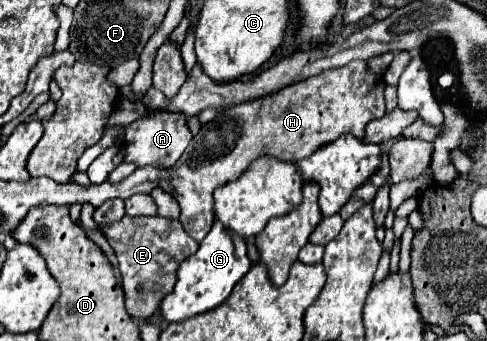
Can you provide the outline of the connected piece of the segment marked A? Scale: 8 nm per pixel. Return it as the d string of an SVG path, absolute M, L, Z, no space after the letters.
M154 112L154 116L140 118L126 126L124 136L124 150L126 150L126 162L134 162L136 166L158 166L158 168L170 168L176 164L176 160L182 156L186 146L190 144L192 134L186 126L184 114L170 114L170 112Z

